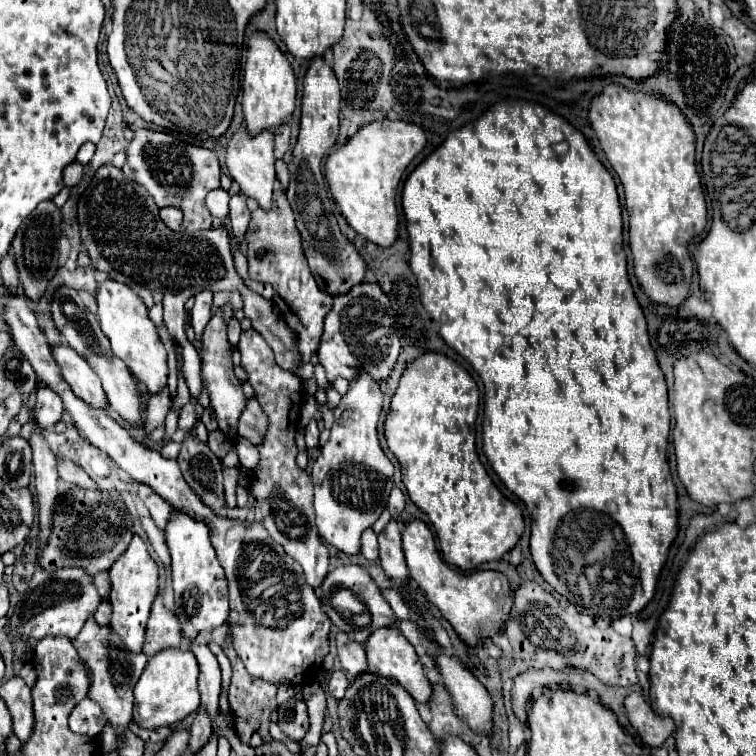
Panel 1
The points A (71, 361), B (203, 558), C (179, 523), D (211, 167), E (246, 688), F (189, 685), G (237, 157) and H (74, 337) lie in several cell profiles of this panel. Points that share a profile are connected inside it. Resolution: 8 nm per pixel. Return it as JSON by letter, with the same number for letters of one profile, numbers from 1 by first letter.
{"A":1,"B":2,"C":2,"D":3,"E":4,"F":5,"G":6,"H":7}

